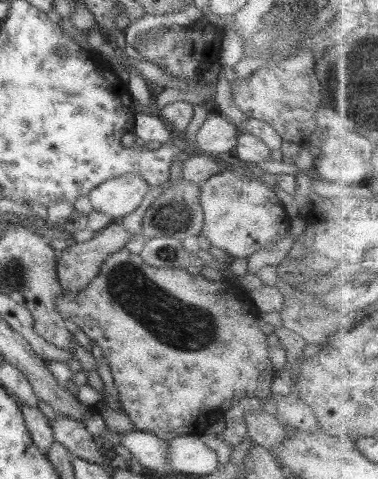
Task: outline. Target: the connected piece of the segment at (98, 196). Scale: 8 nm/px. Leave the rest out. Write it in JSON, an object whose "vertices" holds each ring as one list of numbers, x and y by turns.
{"vertices":[[136,173,123,174,108,179,89,193,93,209,108,215,113,222,120,222,132,213,148,193,149,187]]}

